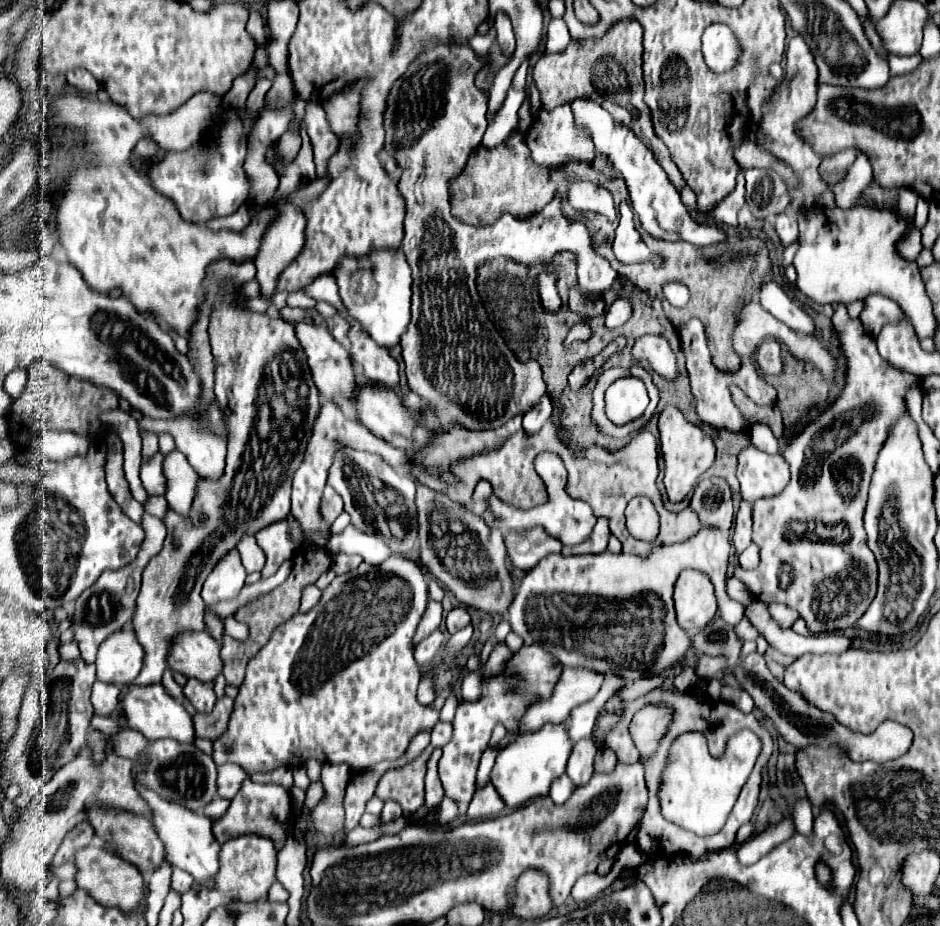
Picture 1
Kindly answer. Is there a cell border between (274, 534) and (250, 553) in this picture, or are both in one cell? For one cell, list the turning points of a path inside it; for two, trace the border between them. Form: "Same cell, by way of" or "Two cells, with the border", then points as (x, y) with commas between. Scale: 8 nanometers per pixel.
Two cells, with the border (254, 534), (254, 536), (256, 537), (257, 545), (259, 545), (259, 547), (264, 551), (266, 557), (265, 566), (263, 567), (263, 570), (261, 572)

